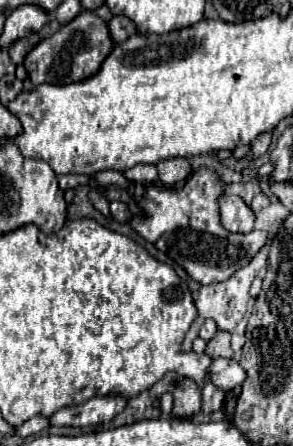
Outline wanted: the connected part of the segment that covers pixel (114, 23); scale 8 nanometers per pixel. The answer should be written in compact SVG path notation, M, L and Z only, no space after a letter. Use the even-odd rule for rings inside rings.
M113 16L113 20L109 22L109 30L115 44L121 44L125 42L125 38L137 34L137 26L127 16Z

